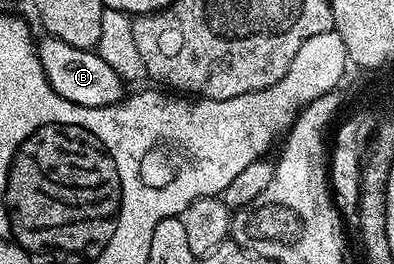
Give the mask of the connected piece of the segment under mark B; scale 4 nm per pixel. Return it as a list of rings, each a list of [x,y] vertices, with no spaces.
[[[51,36],[43,37],[42,40],[37,45],[37,54],[46,72],[47,82],[58,96],[83,107],[104,107],[123,101],[126,94],[123,79],[114,72],[110,64],[102,60],[97,51],[74,48]]]

